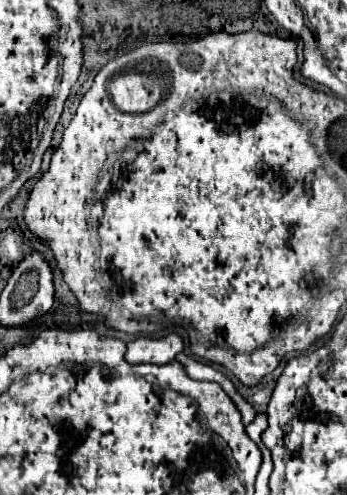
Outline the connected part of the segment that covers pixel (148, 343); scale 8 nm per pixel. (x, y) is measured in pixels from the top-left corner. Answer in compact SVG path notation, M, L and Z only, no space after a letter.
M169 334L163 338L135 338L127 344L125 360L129 364L169 364L183 352L183 338L179 334Z

